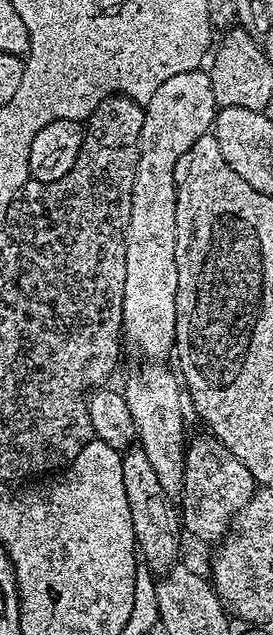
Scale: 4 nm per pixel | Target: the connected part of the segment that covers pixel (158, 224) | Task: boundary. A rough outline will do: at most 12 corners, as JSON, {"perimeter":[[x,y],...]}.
{"perimeter":[[205,68],[145,105],[122,331],[151,362],[176,335],[176,163],[220,106]]}

